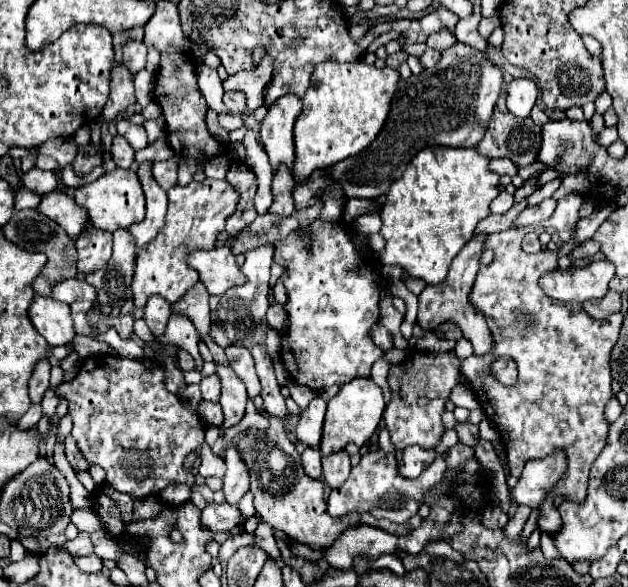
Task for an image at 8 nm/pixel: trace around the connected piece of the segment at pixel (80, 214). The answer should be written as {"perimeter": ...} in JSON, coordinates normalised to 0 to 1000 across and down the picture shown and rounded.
{"perimeter":[[[86,324],[80,330],[70,330],[64,337],[61,358],[70,368],[76,368],[80,375],[92,378],[111,399],[115,409],[121,409],[127,402],[127,392],[140,375],[140,361],[118,344],[115,330],[99,327],[99,324]]]}

